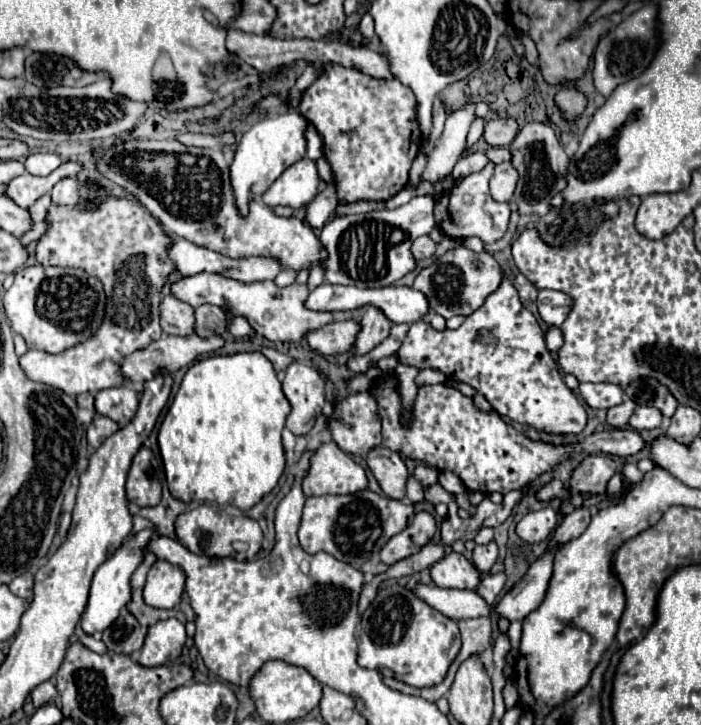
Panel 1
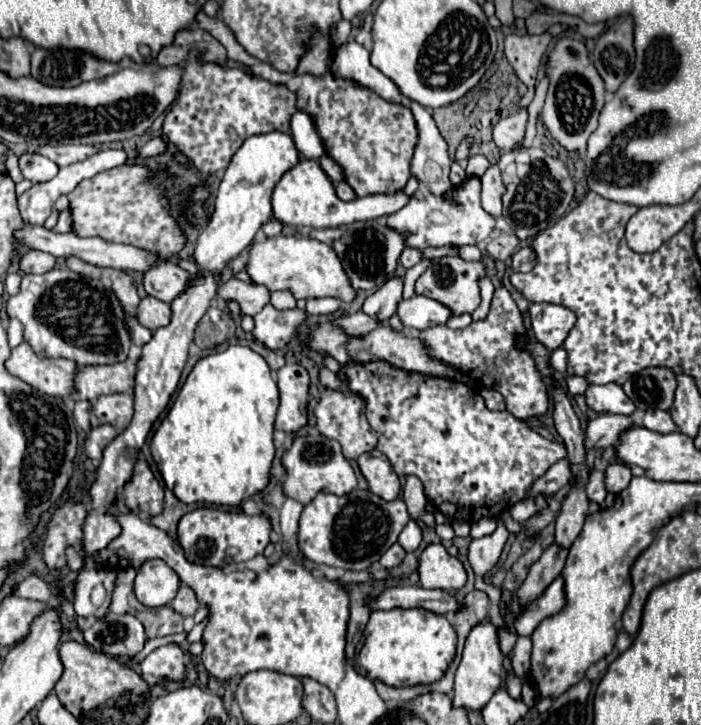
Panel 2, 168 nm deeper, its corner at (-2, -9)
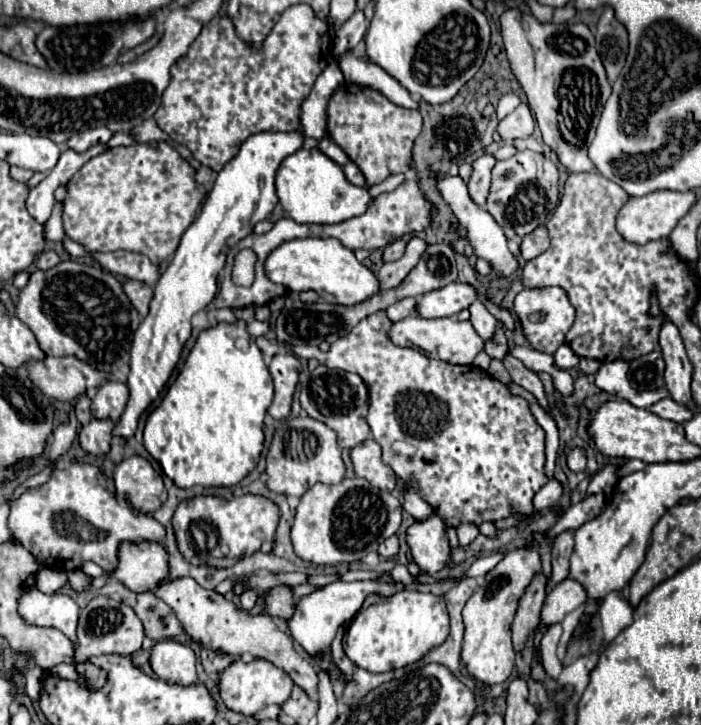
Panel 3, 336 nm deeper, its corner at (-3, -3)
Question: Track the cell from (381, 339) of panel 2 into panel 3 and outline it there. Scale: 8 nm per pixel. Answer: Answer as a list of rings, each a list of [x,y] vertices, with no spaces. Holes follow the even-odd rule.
[[[408,316],[400,322],[394,322],[388,330],[388,338],[400,348],[416,348],[432,358],[444,360],[448,364],[470,366],[480,350],[484,350],[484,340],[472,330],[470,322],[458,322],[456,318],[436,318],[424,320],[418,316]]]

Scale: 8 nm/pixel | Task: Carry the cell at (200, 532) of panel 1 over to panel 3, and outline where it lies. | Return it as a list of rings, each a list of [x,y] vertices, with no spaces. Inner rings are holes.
[[[244,494],[232,500],[216,496],[194,496],[176,508],[172,526],[180,552],[190,564],[210,564],[216,568],[226,568],[232,566],[236,560],[258,552],[266,540],[274,538],[278,518],[278,506],[264,496]],[[222,546],[226,546],[228,552],[224,552]]]

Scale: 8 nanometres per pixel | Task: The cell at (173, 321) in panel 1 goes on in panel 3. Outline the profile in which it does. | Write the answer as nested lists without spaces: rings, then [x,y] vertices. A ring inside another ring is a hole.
[[[128,280],[126,284],[122,284],[122,288],[124,288],[126,296],[130,298],[132,306],[140,312],[140,316],[146,316],[150,302],[154,298],[154,288],[146,286],[144,282],[136,282],[136,280]]]

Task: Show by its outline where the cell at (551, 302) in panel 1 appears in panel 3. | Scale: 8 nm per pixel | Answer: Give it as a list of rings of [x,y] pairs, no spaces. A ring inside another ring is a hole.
[[[558,286],[532,288],[532,290],[524,288],[514,300],[514,312],[518,314],[518,320],[528,344],[534,350],[544,352],[544,354],[554,354],[556,348],[564,344],[564,336],[572,328],[572,322],[574,322],[574,308],[568,296],[564,294],[564,290],[560,290]]]

